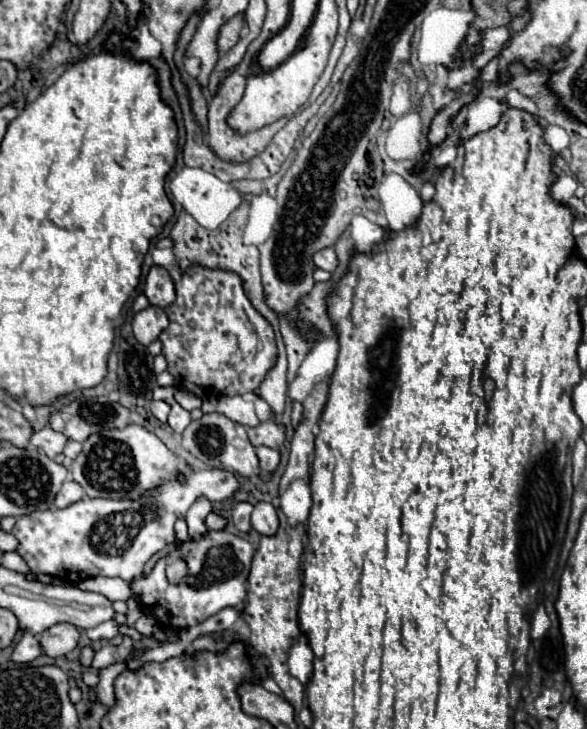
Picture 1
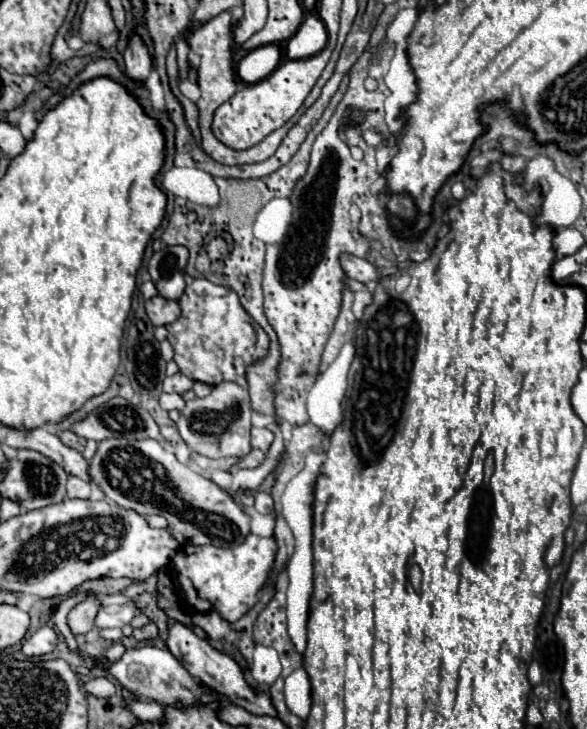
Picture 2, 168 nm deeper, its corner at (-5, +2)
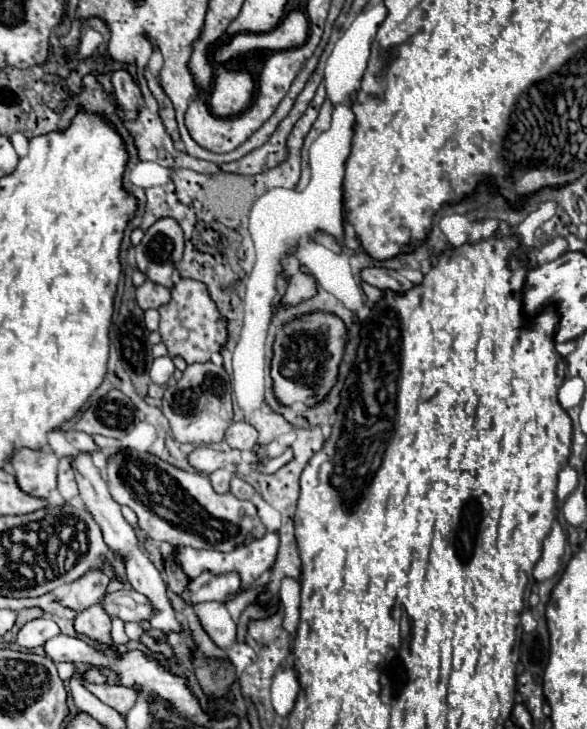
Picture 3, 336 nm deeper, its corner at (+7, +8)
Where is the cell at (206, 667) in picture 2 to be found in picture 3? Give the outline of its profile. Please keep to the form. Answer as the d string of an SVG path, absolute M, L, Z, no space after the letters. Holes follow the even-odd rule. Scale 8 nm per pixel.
M80 453L76 457L76 481L78 481L78 489L80 489L80 499L84 501L86 509L90 511L90 515L94 517L94 521L98 523L100 531L102 531L102 537L104 537L104 543L118 555L122 557L124 561L124 567L126 567L126 579L128 583L132 585L132 589L136 589L138 593L144 593L150 601L152 601L152 607L158 611L156 617L152 617L150 625L154 629L180 629L176 617L174 617L174 609L170 605L170 601L166 599L166 585L162 581L162 575L158 573L158 569L152 565L152 561L148 559L148 555L144 553L144 547L140 545L138 537L136 537L136 531L132 525L126 523L126 519L122 517L120 513L120 505L110 497L108 493L108 487L100 475L100 471L92 465L90 461L90 455L84 455Z

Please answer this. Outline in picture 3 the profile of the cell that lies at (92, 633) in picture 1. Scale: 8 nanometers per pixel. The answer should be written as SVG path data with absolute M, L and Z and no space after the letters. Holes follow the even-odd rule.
M114 619L112 621L112 639L118 643L118 645L128 645L128 635L124 633L124 621L122 619Z

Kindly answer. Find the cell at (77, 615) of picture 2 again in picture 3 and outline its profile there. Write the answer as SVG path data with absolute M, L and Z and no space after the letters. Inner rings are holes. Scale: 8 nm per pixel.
M92 567L80 579L57 588L55 594L66 607L72 607L76 611L84 611L90 605L100 601L100 597L106 591L108 581L110 581L108 575L100 567Z

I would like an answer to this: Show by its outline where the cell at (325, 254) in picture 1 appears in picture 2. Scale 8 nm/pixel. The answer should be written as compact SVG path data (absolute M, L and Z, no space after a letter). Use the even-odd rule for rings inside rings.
M340 255L340 265L344 269L344 273L350 277L350 279L358 279L362 283L370 283L370 281L378 281L382 275L380 271L368 263L366 259L360 259L360 257L354 257L354 255Z

